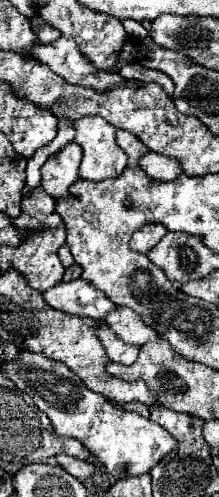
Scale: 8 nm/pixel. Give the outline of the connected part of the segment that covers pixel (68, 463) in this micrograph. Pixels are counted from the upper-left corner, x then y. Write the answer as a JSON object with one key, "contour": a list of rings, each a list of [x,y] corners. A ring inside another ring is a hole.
{"contour":[[[58,454],[56,456],[56,462],[66,470],[70,472],[72,476],[76,476],[78,480],[86,480],[92,476],[94,472],[94,464],[88,462],[88,460],[78,460],[78,458],[70,458],[68,454]]]}

